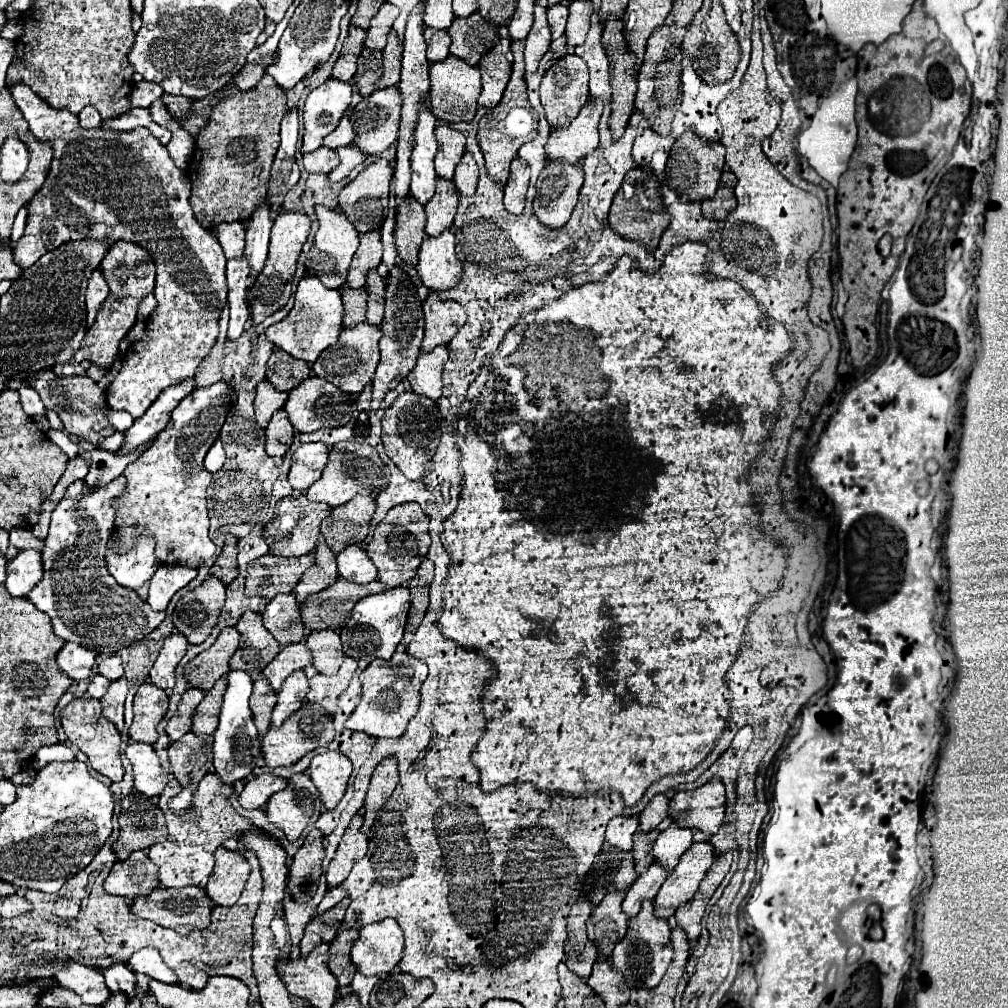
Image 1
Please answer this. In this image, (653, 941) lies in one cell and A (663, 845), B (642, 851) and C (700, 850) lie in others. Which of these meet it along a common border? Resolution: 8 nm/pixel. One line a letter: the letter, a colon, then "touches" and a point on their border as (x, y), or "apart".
A: apart
B: apart
C: touches (654, 914)

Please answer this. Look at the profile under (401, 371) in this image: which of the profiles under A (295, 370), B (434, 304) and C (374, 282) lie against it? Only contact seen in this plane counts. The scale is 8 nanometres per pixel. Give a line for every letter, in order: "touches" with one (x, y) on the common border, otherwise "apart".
A: apart
B: touches (424, 325)
C: touches (384, 303)

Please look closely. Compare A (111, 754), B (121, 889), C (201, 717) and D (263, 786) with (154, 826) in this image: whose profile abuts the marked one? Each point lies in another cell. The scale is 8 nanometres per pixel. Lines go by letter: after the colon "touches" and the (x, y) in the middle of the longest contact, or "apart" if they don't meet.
A: apart
B: touches (131, 853)
C: apart
D: apart

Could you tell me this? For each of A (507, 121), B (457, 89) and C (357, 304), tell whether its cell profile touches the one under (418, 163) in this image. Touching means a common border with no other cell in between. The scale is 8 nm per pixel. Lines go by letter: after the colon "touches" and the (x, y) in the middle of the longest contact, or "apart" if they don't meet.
A: apart
B: touches (431, 110)
C: apart

